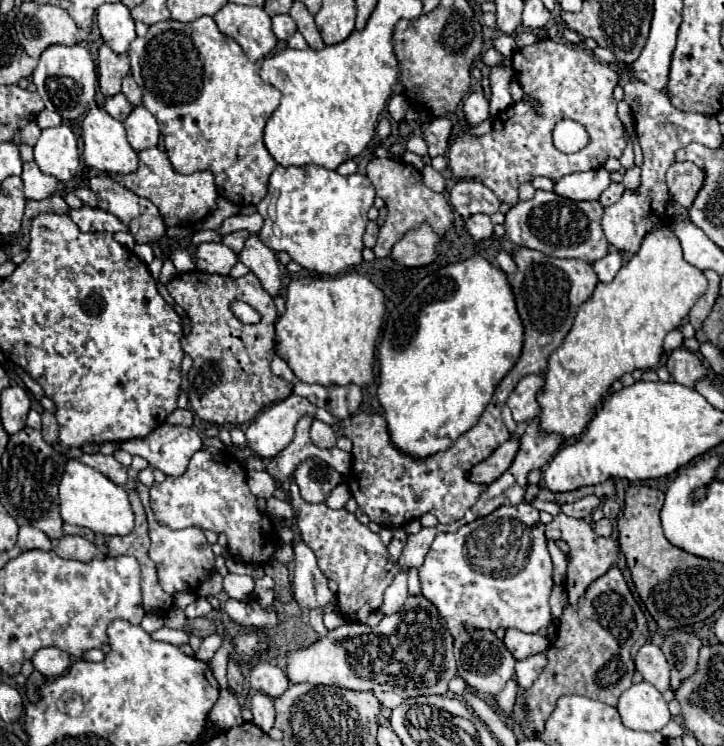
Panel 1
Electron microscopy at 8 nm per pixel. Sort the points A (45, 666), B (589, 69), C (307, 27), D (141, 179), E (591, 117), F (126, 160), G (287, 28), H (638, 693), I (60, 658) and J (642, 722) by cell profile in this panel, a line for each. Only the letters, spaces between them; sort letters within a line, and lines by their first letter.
A I
B E
C
D
F
G
H J

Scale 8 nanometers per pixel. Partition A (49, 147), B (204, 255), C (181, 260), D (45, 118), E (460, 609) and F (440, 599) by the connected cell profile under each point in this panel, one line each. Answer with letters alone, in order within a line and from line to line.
A
B
C
D
E F

